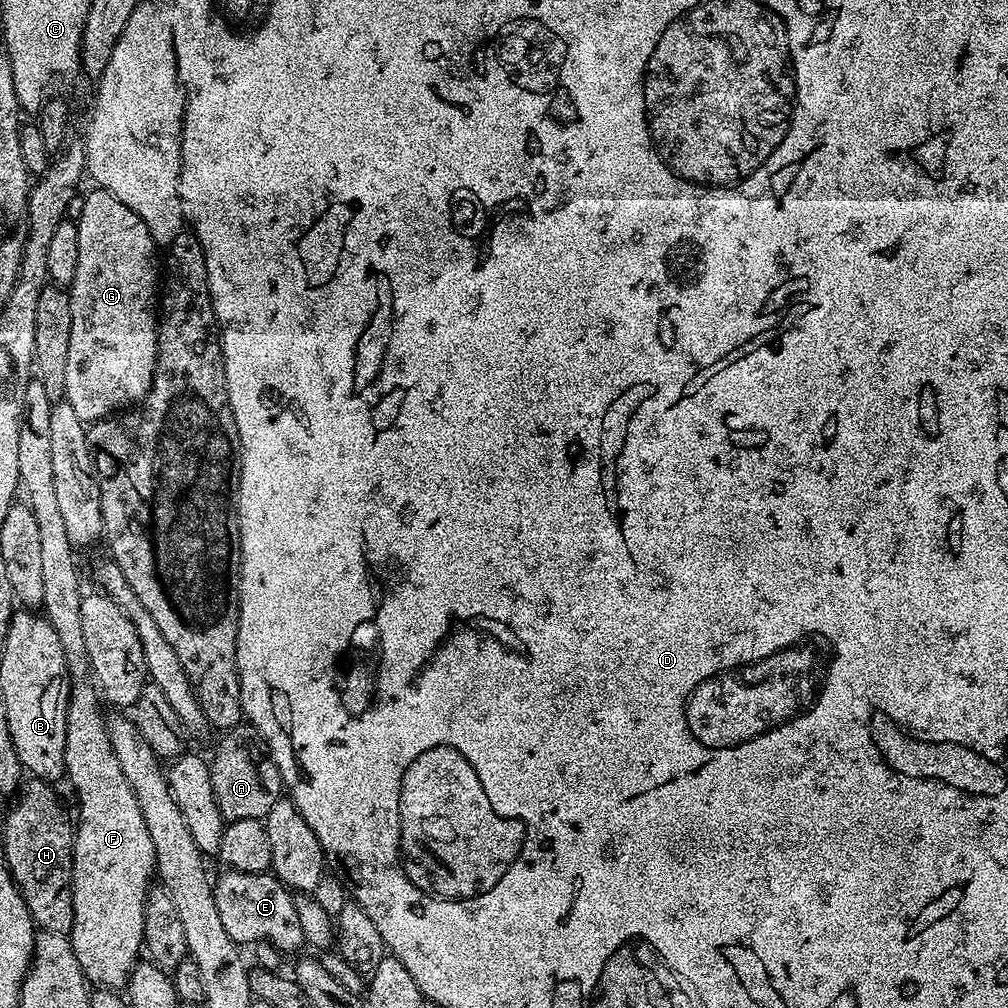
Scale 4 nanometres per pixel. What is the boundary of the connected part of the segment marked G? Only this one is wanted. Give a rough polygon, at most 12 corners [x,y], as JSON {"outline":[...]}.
{"outline":[[84,200],[64,400],[135,406],[158,350],[158,245],[130,206]]}

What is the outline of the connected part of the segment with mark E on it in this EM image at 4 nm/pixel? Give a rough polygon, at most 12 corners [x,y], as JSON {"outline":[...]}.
{"outline":[[225,869],[213,881],[237,944],[305,943],[295,897],[273,873]]}

